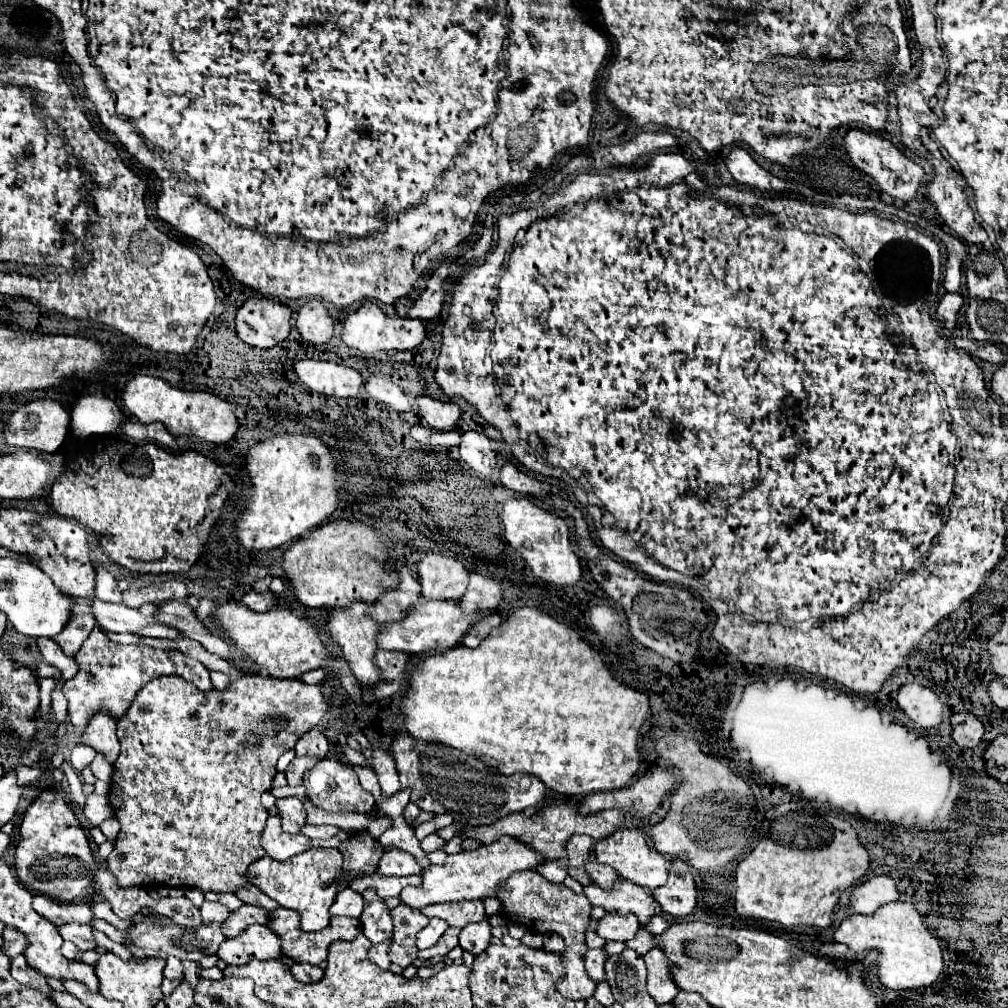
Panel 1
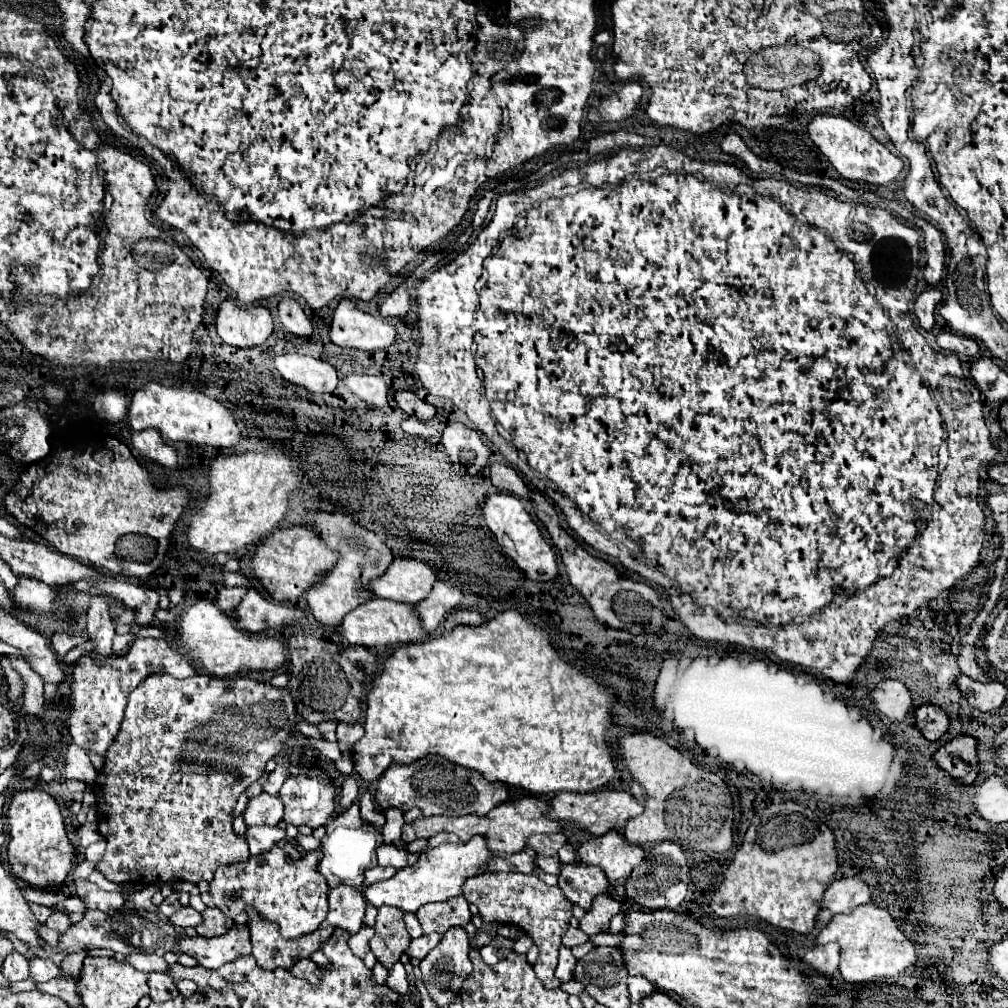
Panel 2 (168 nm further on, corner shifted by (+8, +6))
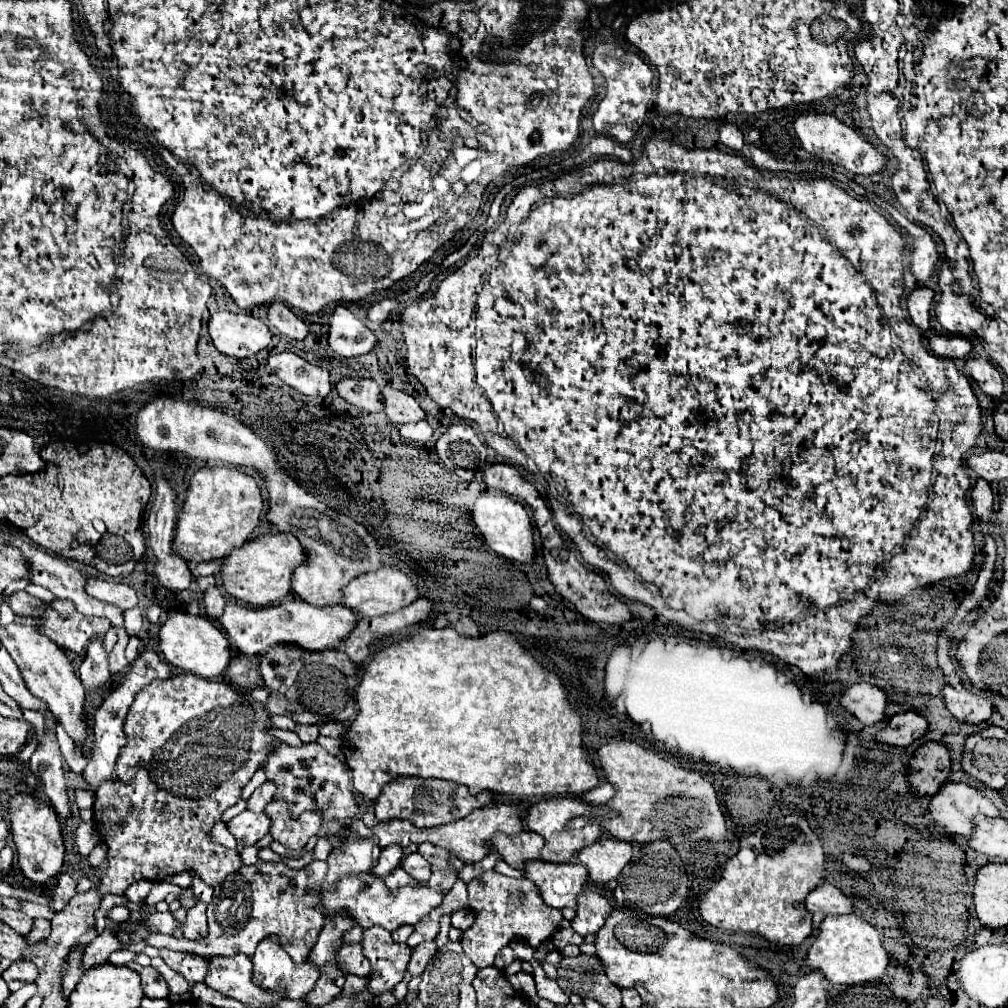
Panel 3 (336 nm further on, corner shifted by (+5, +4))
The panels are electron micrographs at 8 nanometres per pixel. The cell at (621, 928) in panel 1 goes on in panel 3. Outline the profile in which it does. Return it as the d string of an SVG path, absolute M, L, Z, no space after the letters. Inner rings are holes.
M585 890L583 894L577 896L577 910L575 910L575 918L571 920L571 928L579 936L597 934L597 930L603 926L607 914L611 910L613 910L613 906L609 904L607 898L603 898L597 892Z

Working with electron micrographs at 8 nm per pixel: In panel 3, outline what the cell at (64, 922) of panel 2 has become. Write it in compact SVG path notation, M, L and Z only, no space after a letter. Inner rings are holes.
M43 918L33 920L31 932L29 932L29 934L23 934L23 936L25 936L25 940L27 940L29 944L35 944L35 942L39 942L41 938L45 938L45 934L49 934L49 926L51 926L49 920L43 920Z

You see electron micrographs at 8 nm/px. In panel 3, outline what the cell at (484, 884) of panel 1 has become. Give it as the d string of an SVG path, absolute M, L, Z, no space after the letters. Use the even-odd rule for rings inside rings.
M349 874L335 884L335 890L321 892L321 908L329 922L333 922L333 918L339 912L347 912L355 920L355 924L359 924L365 930L371 926L383 926L389 932L401 928L403 924L415 926L423 916L429 914L429 910L437 908L441 900L443 894L433 892L425 884L421 888L405 886L405 888L389 890L385 882L373 874Z

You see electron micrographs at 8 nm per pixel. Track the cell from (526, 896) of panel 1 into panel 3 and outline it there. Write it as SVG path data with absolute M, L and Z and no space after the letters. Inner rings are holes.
M485 870L467 884L467 890L469 908L475 910L475 922L463 932L461 946L477 968L493 966L495 954L511 944L513 938L523 938L535 950L553 936L553 932L559 928L559 922L563 920L557 908L545 906L543 898L537 894L537 888L527 878L507 878L495 870Z

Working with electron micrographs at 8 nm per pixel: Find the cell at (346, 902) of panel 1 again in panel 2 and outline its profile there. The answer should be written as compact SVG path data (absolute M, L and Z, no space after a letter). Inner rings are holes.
M336 886L328 894L328 916L326 924L340 926L352 934L356 934L364 924L366 902L360 890L352 886Z

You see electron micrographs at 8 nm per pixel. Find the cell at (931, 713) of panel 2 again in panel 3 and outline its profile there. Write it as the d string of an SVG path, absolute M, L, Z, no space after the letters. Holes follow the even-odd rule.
M903 712L891 716L881 730L875 732L875 742L887 746L909 746L927 728L927 722L917 712Z

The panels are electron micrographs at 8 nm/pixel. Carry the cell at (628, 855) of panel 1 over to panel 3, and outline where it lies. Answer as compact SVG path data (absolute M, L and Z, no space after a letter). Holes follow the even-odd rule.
M601 836L593 844L585 846L577 860L587 868L589 880L595 884L607 884L617 878L625 864L629 864L633 848L629 842Z

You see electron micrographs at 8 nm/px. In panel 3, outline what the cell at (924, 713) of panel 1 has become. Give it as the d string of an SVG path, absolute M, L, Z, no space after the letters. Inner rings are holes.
M853 684L837 698L839 706L851 712L863 726L879 726L885 720L887 692L873 684Z

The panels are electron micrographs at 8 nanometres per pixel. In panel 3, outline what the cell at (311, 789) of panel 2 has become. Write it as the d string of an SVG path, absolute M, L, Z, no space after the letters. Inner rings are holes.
M269 802L263 810L271 820L269 834L273 840L281 842L287 850L303 850L307 840L311 836L319 834L321 828L321 816L317 812L305 812L301 818L293 820L289 818L289 812L285 810L285 802Z

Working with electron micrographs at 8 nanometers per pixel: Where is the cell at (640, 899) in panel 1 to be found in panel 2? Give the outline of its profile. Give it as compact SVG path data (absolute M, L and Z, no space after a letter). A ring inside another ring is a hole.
M564 864L562 874L558 876L558 886L570 898L570 902L588 910L596 896L610 894L612 886L598 866L588 864Z

